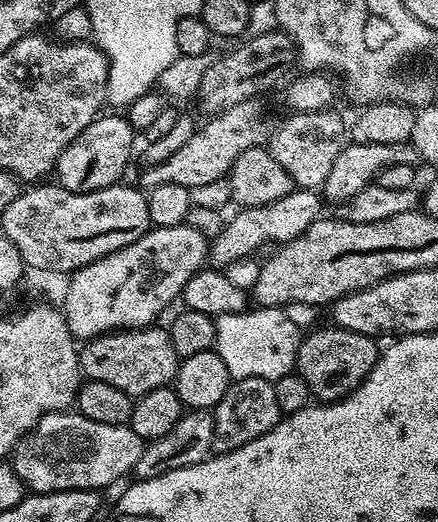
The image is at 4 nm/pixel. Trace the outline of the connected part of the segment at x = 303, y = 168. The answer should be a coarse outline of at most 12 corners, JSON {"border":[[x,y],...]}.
{"border":[[298,111],[267,140],[297,188],[323,188],[346,142],[334,112]]}

